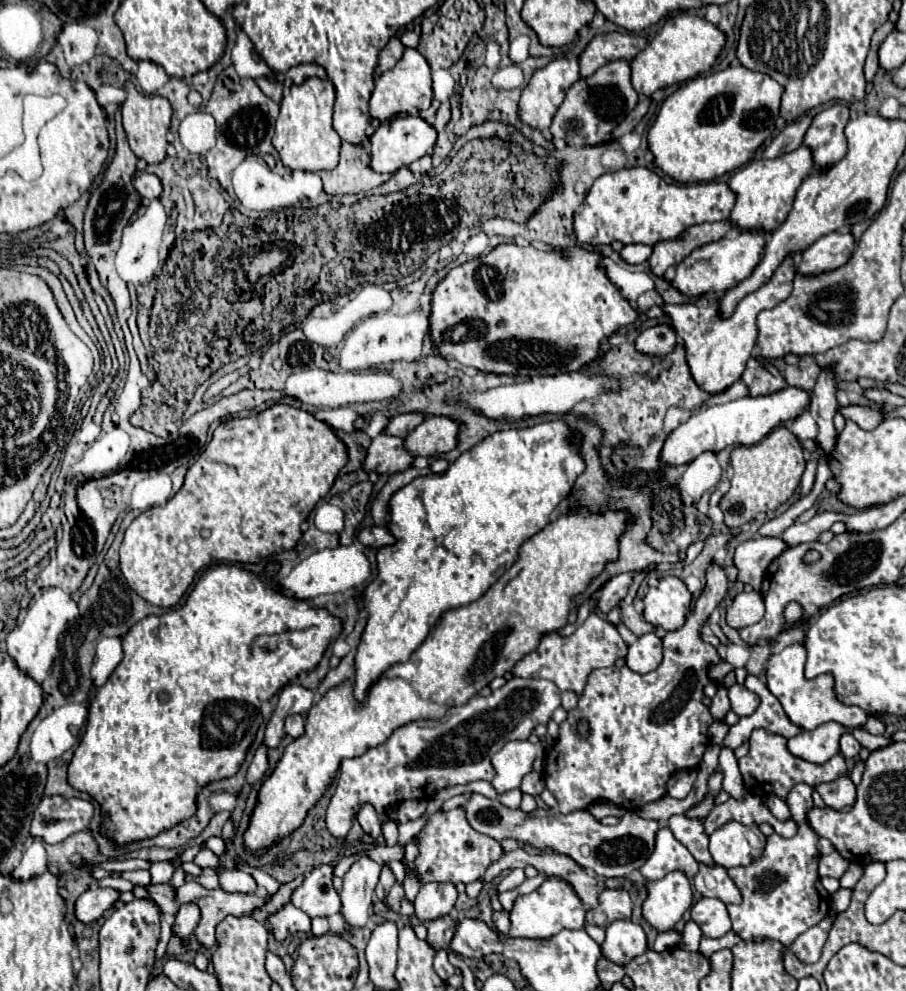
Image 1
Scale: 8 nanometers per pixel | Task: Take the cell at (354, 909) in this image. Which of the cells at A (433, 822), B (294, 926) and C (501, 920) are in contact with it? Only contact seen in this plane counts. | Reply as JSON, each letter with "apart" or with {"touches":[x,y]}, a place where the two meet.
{"A":"apart","B":"apart","C":"apart"}

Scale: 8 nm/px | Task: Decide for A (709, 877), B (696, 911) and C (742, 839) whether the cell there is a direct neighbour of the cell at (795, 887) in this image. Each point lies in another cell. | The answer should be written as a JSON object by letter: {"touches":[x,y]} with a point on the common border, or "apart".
{"A":{"touches":[737,887]},"B":{"touches":[729,916]},"C":{"touches":[753,860]}}

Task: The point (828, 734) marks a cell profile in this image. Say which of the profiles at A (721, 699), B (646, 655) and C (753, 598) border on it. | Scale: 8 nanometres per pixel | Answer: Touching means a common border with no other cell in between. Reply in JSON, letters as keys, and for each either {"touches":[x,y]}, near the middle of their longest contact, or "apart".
{"A":"apart","B":"apart","C":"apart"}

